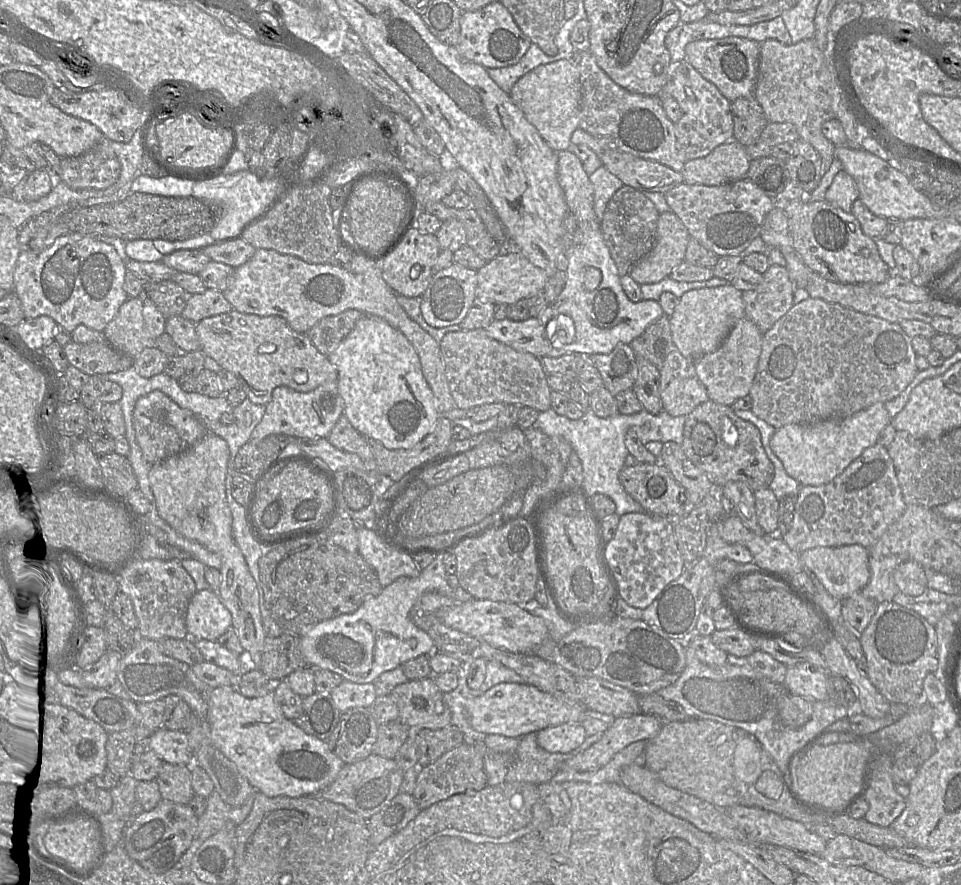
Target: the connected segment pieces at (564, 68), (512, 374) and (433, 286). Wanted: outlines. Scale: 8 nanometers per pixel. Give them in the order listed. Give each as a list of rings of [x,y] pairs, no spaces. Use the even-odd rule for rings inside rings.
[[[562,59],[538,66],[519,79],[509,94],[555,152],[568,150],[571,136],[580,124],[582,97],[580,70],[572,60]]]
[[[485,328],[447,333],[440,342],[440,352],[458,408],[469,409],[490,403],[528,406],[539,412],[551,408],[551,389],[540,359],[491,338]]]
[[[452,263],[435,273],[420,297],[420,310],[424,320],[432,327],[459,325],[476,299],[477,271]]]

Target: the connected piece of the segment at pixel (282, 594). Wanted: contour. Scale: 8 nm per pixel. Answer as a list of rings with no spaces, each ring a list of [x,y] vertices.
[[[326,532],[265,549],[259,572],[266,608],[284,633],[300,635],[313,625],[355,612],[383,587],[374,569],[359,553],[351,553],[331,543]]]

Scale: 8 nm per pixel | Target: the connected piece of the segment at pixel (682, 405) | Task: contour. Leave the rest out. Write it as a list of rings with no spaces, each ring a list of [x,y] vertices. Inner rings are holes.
[[[673,349],[659,369],[659,395],[662,408],[672,417],[687,416],[698,405],[709,400],[705,386],[696,375],[693,362],[694,360],[687,359],[677,349]]]

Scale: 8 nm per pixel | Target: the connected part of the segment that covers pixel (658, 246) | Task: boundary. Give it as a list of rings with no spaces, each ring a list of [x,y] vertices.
[[[673,211],[659,215],[657,237],[651,251],[638,261],[630,270],[629,276],[639,285],[654,284],[669,278],[672,271],[684,260],[690,234]]]

